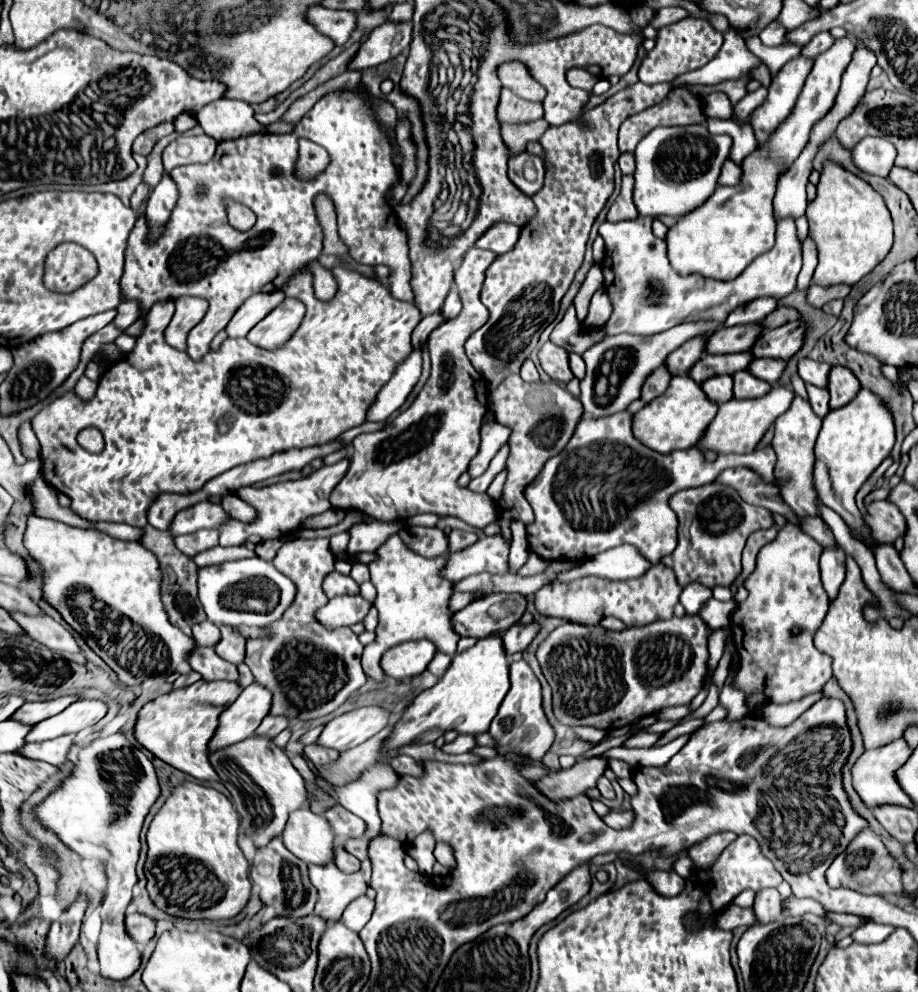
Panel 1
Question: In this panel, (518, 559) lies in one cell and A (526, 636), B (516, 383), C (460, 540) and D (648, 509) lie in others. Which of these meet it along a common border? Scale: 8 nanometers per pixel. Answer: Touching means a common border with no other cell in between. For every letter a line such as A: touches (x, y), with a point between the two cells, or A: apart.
A: apart
B: touches (519, 520)
C: apart
D: touches (527, 539)

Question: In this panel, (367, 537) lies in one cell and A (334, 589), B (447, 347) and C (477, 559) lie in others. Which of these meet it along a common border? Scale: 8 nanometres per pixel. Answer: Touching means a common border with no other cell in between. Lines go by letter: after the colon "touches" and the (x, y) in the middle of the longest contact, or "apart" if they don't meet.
A: apart
B: touches (386, 521)
C: apart

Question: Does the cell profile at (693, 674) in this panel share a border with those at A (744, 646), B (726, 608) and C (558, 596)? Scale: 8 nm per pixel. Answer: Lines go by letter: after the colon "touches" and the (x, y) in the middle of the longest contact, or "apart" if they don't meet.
A: apart
B: touches (704, 622)
C: touches (651, 622)

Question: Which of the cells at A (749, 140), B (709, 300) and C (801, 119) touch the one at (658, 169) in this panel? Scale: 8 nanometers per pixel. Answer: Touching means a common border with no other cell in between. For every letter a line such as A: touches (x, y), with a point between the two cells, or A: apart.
A: touches (721, 134)
B: touches (647, 216)
C: touches (701, 204)

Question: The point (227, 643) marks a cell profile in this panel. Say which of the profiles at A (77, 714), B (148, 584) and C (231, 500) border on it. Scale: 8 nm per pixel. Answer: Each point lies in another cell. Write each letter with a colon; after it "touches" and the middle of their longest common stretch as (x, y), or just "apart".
A: apart
B: apart
C: apart

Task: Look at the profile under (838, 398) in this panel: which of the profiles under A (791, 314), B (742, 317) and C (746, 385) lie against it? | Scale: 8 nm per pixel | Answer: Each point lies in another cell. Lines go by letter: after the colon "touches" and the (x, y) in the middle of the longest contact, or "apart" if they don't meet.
A: apart
B: apart
C: apart

